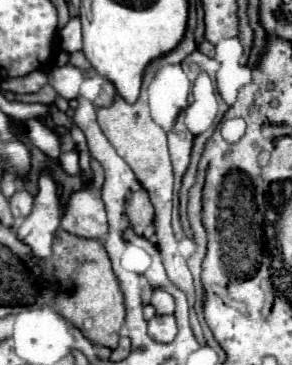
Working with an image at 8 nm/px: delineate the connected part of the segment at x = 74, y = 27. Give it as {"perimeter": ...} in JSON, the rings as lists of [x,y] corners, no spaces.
{"perimeter":[[[71,18],[67,26],[57,36],[57,46],[65,52],[81,50],[81,22],[79,18]]]}

